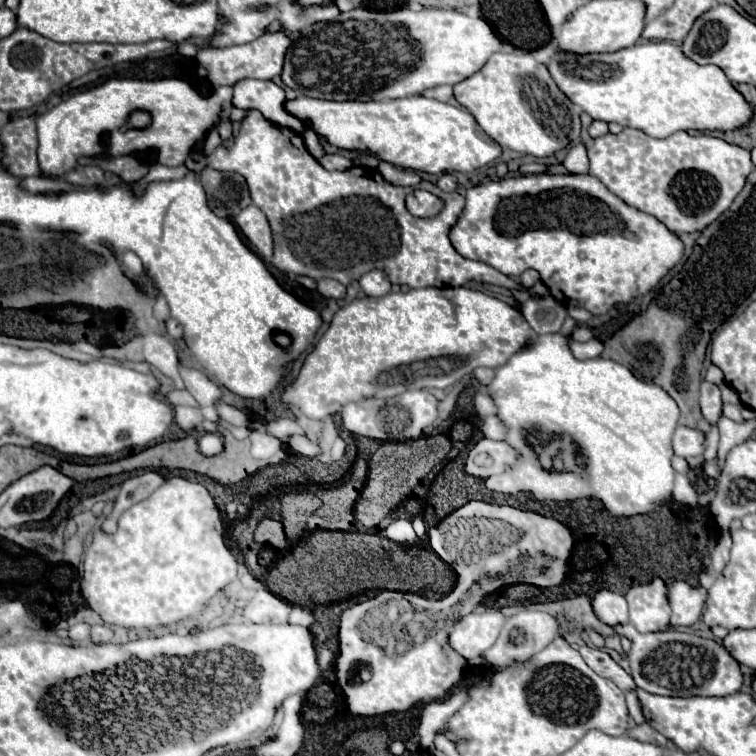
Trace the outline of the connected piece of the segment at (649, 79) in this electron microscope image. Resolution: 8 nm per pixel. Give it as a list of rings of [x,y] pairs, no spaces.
[[[670,41],[632,45],[614,53],[568,53],[556,49],[548,71],[560,91],[580,105],[592,119],[616,121],[640,129],[650,137],[670,137],[674,131],[732,131],[750,119],[746,99],[734,91],[724,71],[714,65],[696,65]]]

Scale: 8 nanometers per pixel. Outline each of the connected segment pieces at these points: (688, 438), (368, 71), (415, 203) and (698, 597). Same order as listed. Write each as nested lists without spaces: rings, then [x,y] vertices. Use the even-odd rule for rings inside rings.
[[[678,427],[674,433],[674,453],[688,459],[688,457],[696,457],[704,453],[704,439],[706,435],[698,429],[692,427]]]
[[[364,7],[340,13],[336,21],[314,23],[304,29],[290,45],[284,61],[282,81],[294,91],[312,99],[332,101],[382,101],[420,95],[424,89],[438,85],[456,85],[470,75],[478,73],[490,55],[506,51],[508,43],[502,41],[492,25],[482,17],[468,17],[454,9],[396,9],[396,11],[370,11]]]
[[[414,189],[408,197],[406,197],[406,207],[412,215],[416,217],[432,217],[438,211],[438,197],[434,197],[428,191],[422,189]]]
[[[673,581],[668,586],[668,597],[672,603],[670,623],[674,627],[690,627],[700,619],[708,591],[704,587],[690,587],[686,581]]]

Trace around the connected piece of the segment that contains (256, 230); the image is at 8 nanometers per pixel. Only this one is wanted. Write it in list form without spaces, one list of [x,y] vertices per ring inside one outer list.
[[[248,205],[234,217],[234,223],[242,231],[242,235],[258,249],[264,261],[270,261],[272,259],[272,233],[270,233],[266,215],[256,205]]]

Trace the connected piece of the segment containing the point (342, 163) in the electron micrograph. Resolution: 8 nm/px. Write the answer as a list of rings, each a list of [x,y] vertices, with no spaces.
[[[324,155],[320,159],[320,165],[324,165],[326,169],[340,169],[340,171],[344,171],[344,169],[352,167],[352,161],[342,157],[342,155]]]

